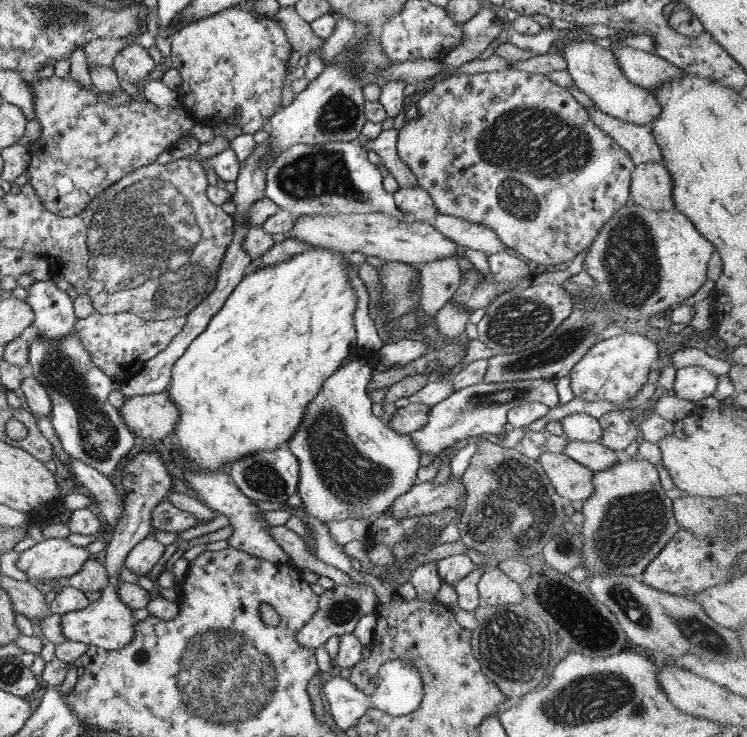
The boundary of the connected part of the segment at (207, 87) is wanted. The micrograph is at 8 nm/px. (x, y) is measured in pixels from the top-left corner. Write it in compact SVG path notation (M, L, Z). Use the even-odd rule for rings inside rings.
M232 7L219 13L195 20L172 34L171 66L182 78L180 106L196 123L219 125L234 120L244 134L263 130L271 116L282 110L286 71L293 48L285 35L284 27L274 18L259 16L256 12Z

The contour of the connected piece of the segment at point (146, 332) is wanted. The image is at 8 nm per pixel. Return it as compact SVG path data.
M93 310L85 319L75 322L73 332L80 337L93 363L120 385L131 376L137 375L145 362L168 348L170 341L184 328L187 318L188 316L183 316L165 321L151 321L134 313L101 315Z

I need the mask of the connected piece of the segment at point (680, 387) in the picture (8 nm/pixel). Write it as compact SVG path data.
M682 367L676 370L672 384L676 396L698 402L716 392L718 377L702 367Z

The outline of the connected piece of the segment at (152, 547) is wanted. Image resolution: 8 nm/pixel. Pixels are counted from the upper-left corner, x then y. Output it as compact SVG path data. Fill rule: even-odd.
M150 534L128 553L123 566L138 576L146 576L160 562L164 550L166 547Z

